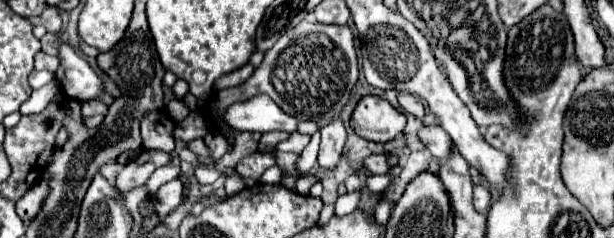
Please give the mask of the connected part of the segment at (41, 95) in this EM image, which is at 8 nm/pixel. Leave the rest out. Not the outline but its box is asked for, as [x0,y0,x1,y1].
[20,79,60,115]

